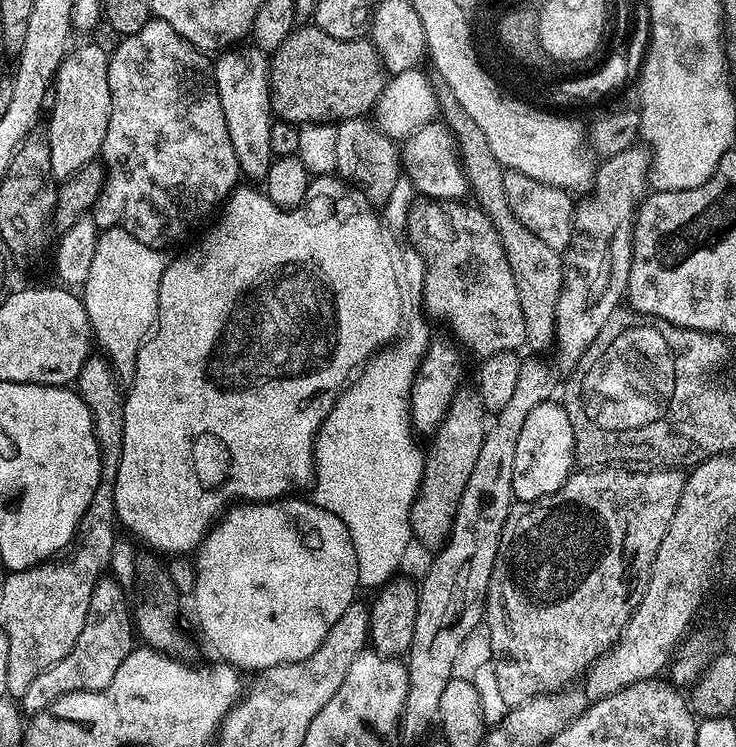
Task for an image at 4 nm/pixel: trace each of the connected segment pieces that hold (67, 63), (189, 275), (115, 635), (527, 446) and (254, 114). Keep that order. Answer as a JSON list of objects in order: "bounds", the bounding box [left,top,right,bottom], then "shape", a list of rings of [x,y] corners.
[{"bounds":[46,44,112,182],"shape":[[[84,44],[81,48],[73,47],[65,56],[64,61],[58,66],[56,78],[54,81],[54,91],[50,96],[50,112],[52,108],[52,118],[49,120],[48,128],[46,127],[46,135],[50,142],[50,170],[57,181],[63,182],[71,178],[78,170],[82,170],[86,165],[93,163],[103,153],[104,139],[106,138],[106,126],[110,126],[110,110],[112,109],[112,99],[110,98],[110,82],[108,81],[108,58],[110,52],[106,47],[99,48],[96,44]]]},{"bounds":[114,175,402,553],"shape":[[[335,175],[317,176],[309,183],[303,204],[298,208],[287,209],[274,206],[267,194],[257,187],[244,187],[237,187],[228,197],[219,213],[221,216],[216,228],[205,234],[204,241],[197,248],[182,253],[177,260],[169,259],[165,263],[162,282],[158,286],[158,314],[154,335],[145,340],[138,350],[136,373],[129,387],[132,389],[127,389],[124,397],[122,462],[118,462],[118,478],[114,485],[116,519],[123,527],[125,524],[138,539],[154,547],[151,549],[161,553],[195,553],[214,521],[233,502],[279,500],[295,493],[292,491],[302,487],[307,480],[309,483],[314,476],[312,449],[316,431],[336,404],[336,397],[349,383],[353,373],[377,349],[397,339],[402,328],[402,280],[399,275],[396,277],[396,264],[384,241],[386,232],[381,217],[372,213],[375,211],[360,191],[353,190]]]},{"bounds":[18,575,134,714],"shape":[[[111,575],[101,576],[94,586],[94,594],[90,598],[90,610],[86,614],[86,626],[82,626],[82,634],[78,634],[78,642],[74,642],[74,650],[62,658],[62,662],[54,662],[50,670],[42,670],[34,682],[30,682],[29,689],[24,696],[19,697],[18,703],[25,713],[35,714],[43,708],[49,708],[58,698],[62,698],[71,692],[97,692],[110,682],[114,682],[114,674],[118,674],[118,666],[126,662],[126,658],[132,653],[134,647],[134,616],[130,611],[130,596],[124,593],[124,588],[116,580],[111,580]]]},{"bounds":[513,399,575,502],"shape":[[[551,399],[534,406],[522,425],[522,434],[518,434],[518,450],[514,454],[513,497],[523,502],[541,500],[554,494],[568,481],[575,459],[574,426],[563,403]]]},{"bounds":[213,44,274,182],"shape":[[[252,44],[224,49],[213,63],[213,76],[226,116],[227,130],[230,131],[231,145],[238,158],[241,175],[250,182],[262,182],[268,176],[274,159],[270,150],[270,130],[274,120],[271,89],[268,87],[269,67],[267,55]]]}]

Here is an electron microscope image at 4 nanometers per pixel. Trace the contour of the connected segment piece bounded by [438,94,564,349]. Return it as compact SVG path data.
M441 95L438 100L442 109L443 123L455 137L460 166L464 169L464 177L468 180L471 195L476 195L475 203L490 218L494 230L498 230L498 238L502 242L502 250L506 250L506 262L510 262L510 274L514 274L514 286L518 286L518 302L522 306L522 318L526 322L526 344L530 349L544 348L553 343L556 328L556 306L558 294L564 285L564 262L561 253L550 250L542 238L530 234L522 222L510 210L510 198L506 198L504 173L506 171L498 158L486 143L486 137L474 118L458 106L453 96Z

